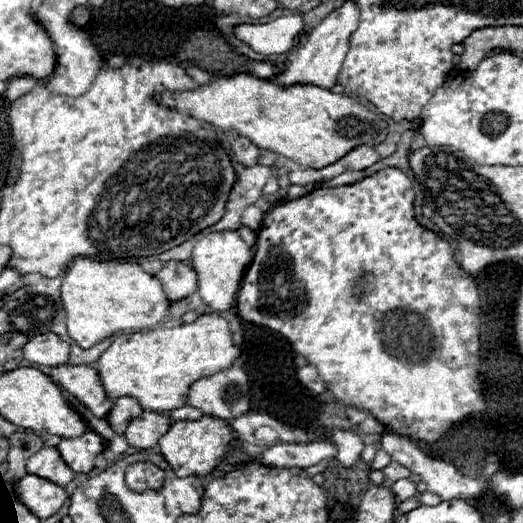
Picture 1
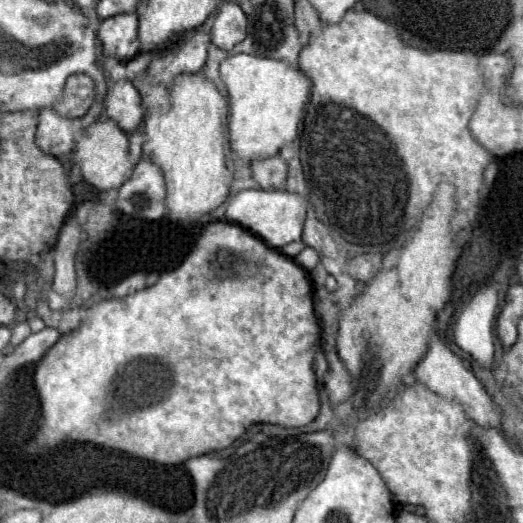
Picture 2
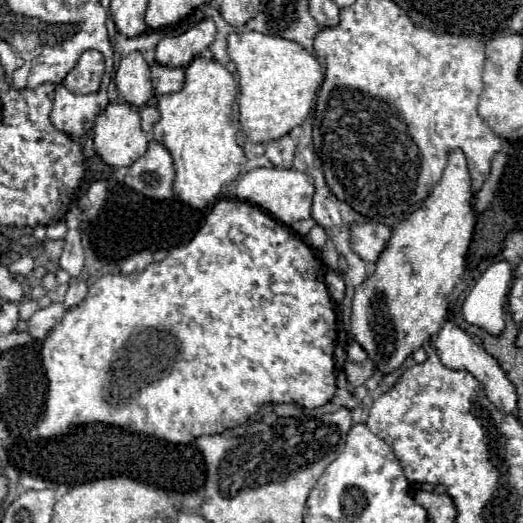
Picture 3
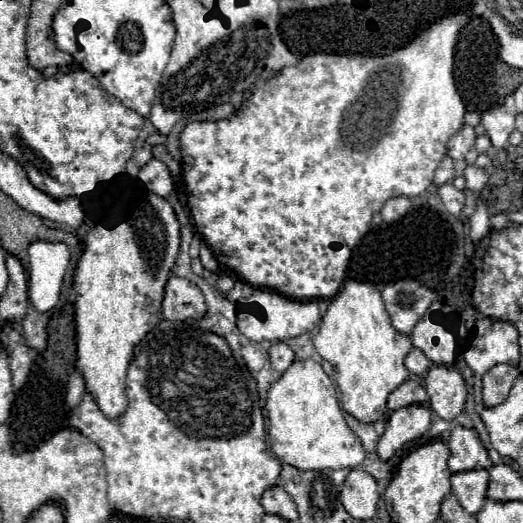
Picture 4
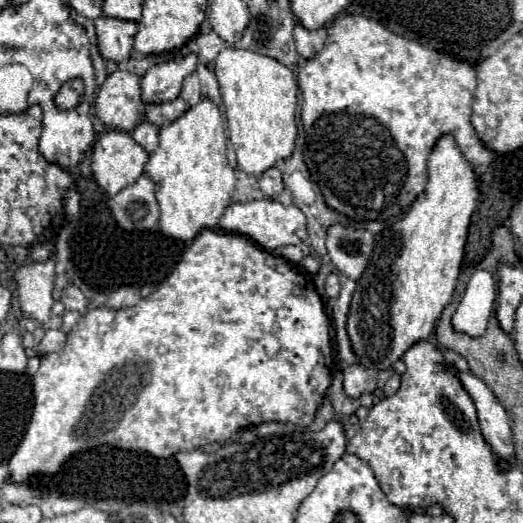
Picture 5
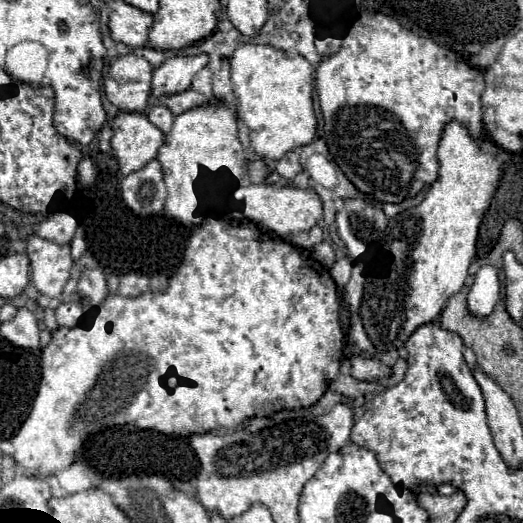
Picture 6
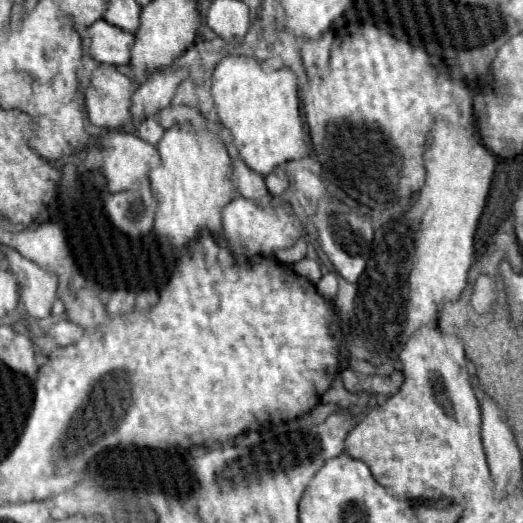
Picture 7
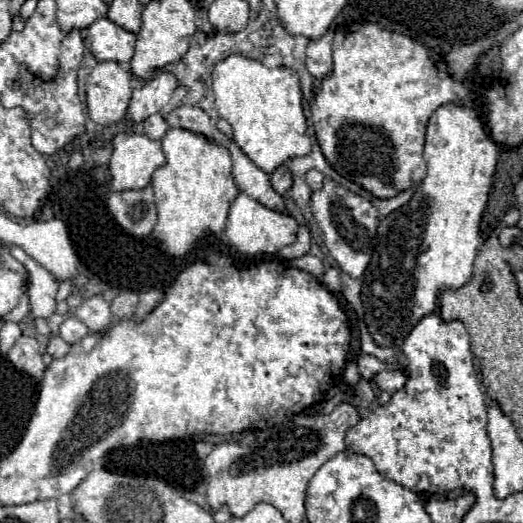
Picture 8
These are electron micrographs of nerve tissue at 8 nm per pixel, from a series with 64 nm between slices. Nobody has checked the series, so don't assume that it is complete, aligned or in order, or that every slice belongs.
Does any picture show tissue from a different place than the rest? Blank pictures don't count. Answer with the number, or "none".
none

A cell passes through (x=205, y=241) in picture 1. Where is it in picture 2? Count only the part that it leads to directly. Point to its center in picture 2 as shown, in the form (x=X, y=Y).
(x=277, y=217)

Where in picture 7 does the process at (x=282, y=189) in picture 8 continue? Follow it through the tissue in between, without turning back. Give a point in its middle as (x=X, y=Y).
(x=277, y=183)

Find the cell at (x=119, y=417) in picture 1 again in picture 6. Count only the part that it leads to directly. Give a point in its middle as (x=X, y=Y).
(x=178, y=103)

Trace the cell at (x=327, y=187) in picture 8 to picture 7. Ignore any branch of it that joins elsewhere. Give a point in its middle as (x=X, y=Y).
(x=346, y=235)

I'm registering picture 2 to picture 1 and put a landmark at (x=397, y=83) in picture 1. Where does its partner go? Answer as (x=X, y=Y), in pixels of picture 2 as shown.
(x=400, y=443)

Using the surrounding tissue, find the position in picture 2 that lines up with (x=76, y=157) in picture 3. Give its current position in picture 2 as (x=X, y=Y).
(x=65, y=182)

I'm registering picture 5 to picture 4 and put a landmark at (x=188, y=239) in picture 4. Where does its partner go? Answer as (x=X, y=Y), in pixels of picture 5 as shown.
(x=335, y=312)

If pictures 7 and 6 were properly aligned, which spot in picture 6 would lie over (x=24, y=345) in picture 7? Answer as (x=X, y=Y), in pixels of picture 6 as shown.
(x=32, y=323)

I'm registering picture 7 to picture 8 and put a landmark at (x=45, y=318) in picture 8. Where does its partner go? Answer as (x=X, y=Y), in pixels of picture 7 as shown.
(x=41, y=320)

